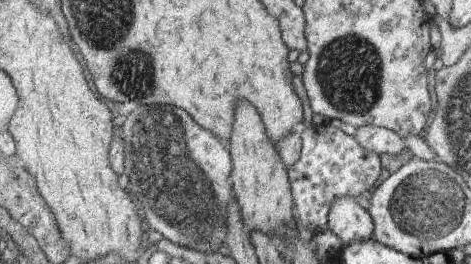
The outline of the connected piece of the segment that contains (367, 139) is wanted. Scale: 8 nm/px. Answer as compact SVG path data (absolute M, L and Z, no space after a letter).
M365 125L356 129L355 138L367 151L381 154L397 154L406 150L403 136L386 126Z

